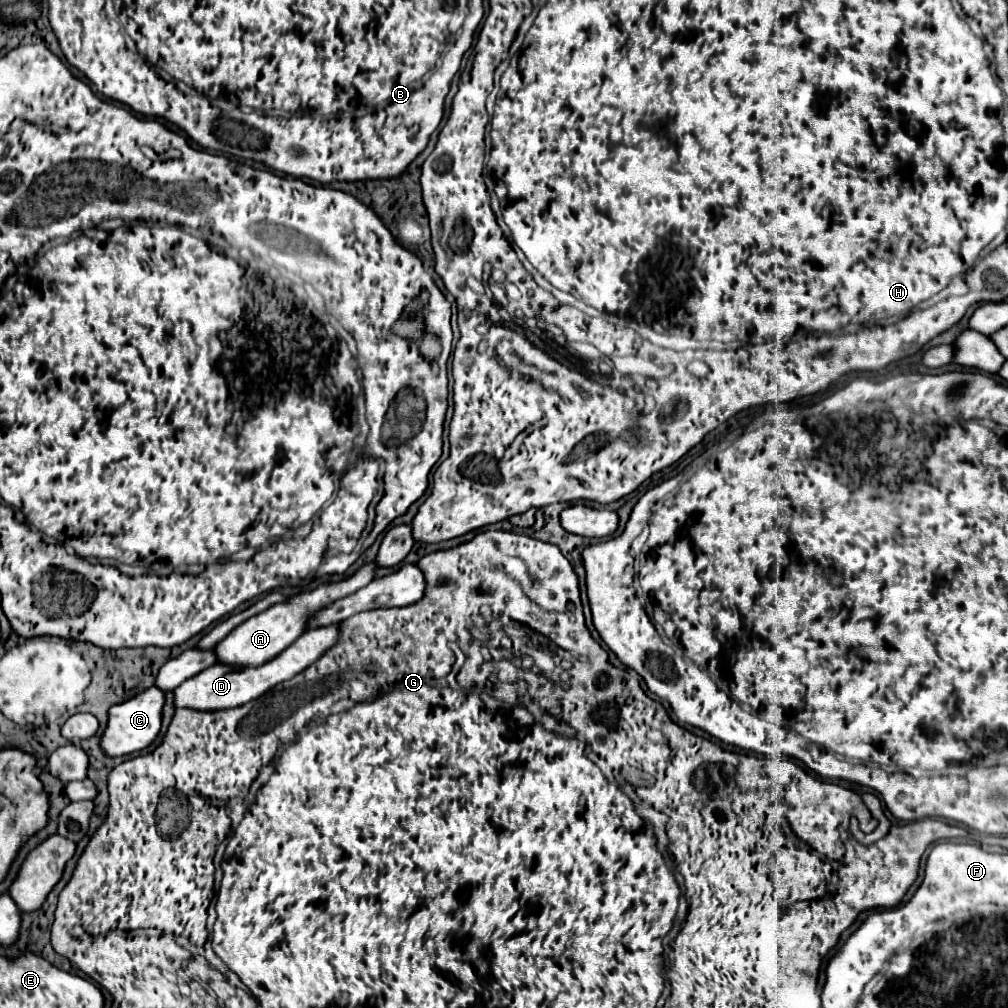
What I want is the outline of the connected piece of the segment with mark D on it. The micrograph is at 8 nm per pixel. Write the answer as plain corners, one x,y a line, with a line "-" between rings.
332,624
326,628
304,632
282,654
278,654
274,660
258,668
238,668
238,666
226,666
226,664
210,666
208,670
196,674
194,678
186,680
174,690
174,706
198,710
198,712
216,712
216,710
228,710
228,708
236,708
246,702
252,702
260,698
264,692
268,692
270,688
274,688
276,684
294,678
312,662
316,662
336,642
336,638
338,638
338,624

